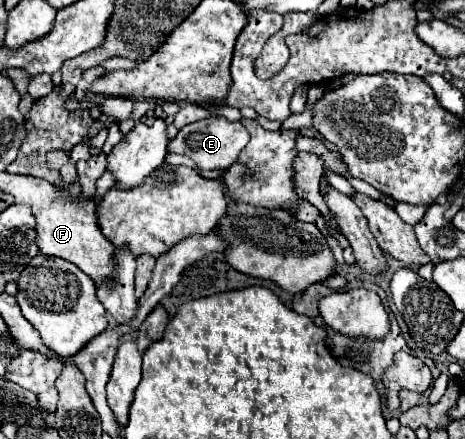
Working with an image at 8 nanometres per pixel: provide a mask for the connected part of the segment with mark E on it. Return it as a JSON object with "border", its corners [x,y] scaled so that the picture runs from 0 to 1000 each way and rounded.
{"border":[[[456,257],[447,271],[391,289],[383,308],[366,321],[361,344],[404,353],[430,385],[486,385],[490,376],[508,371],[516,344],[533,330],[533,317],[538,308],[520,280],[499,280],[469,257]]]}

